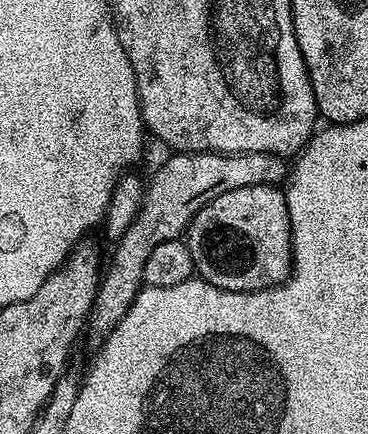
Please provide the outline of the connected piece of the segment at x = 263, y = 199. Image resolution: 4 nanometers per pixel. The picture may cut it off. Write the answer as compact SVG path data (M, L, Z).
M276 185L239 187L211 199L187 230L187 244L200 280L236 293L280 285L293 270L293 243L284 192Z

